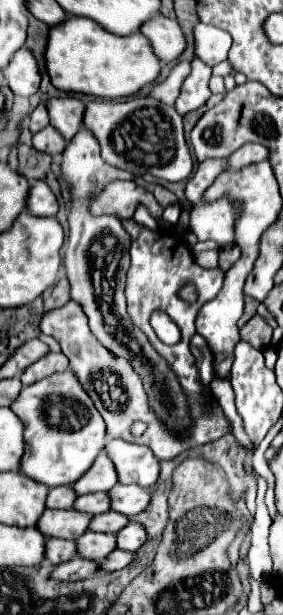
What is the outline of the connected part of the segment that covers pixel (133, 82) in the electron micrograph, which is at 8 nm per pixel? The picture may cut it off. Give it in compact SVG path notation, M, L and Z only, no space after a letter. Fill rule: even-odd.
M69 16L61 24L49 28L45 68L51 84L67 94L75 92L99 98L123 98L135 94L159 76L159 58L155 58L149 40L139 32L117 36L103 30L91 18Z

